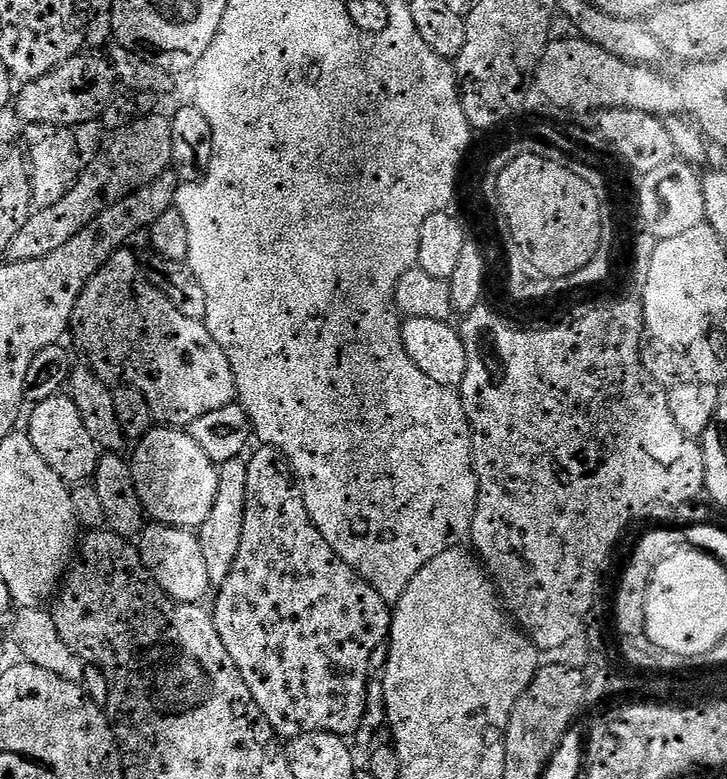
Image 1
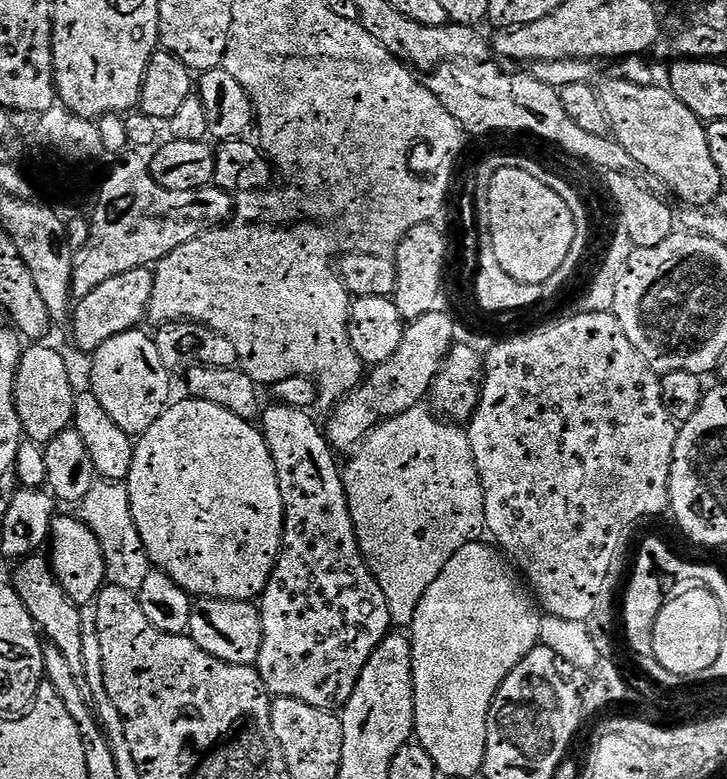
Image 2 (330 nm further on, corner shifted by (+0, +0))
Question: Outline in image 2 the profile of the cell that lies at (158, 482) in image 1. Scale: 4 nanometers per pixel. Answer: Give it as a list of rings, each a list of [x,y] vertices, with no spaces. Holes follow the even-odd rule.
[[[195,398],[187,399],[181,404],[176,402],[168,407],[162,414],[162,418],[158,418],[158,422],[154,422],[154,426],[150,426],[150,430],[146,430],[144,435],[135,441],[130,474],[126,481],[134,522],[137,523],[138,533],[141,534],[151,563],[159,571],[174,578],[174,582],[178,582],[178,586],[182,586],[182,590],[186,590],[189,596],[210,600],[255,601],[263,596],[272,577],[272,571],[276,569],[276,559],[280,557],[284,547],[284,503],[282,502],[282,490],[278,486],[274,458],[264,440],[263,431],[253,421],[243,420],[238,414],[214,402]]]

